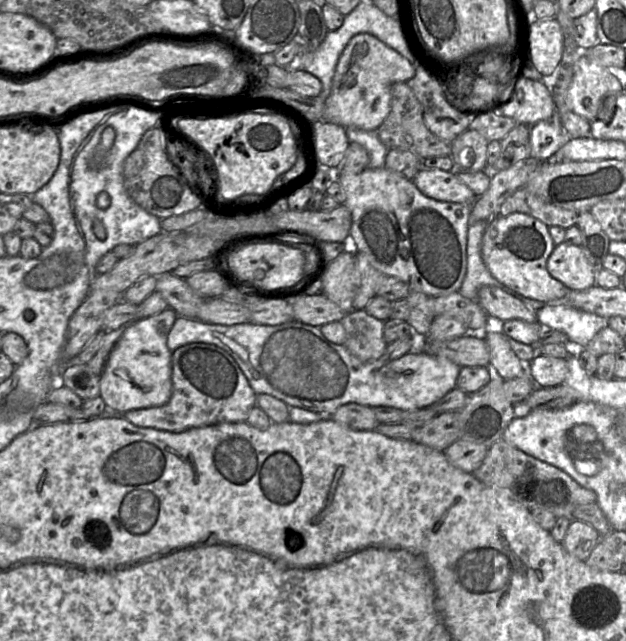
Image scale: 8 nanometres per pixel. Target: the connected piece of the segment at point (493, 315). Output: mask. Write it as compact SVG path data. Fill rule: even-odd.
M481 287L478 291L477 301L493 324L512 319L521 319L529 323L537 322L534 310L529 309L521 300L511 296L501 288Z

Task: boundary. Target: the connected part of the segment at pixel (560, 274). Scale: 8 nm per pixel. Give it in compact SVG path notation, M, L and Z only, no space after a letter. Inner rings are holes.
M555 245L547 260L547 270L568 290L585 290L596 284L598 269L587 259L581 245Z

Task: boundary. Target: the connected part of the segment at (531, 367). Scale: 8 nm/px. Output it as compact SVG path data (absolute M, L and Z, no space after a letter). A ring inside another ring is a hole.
M536 354L527 364L527 372L536 387L553 387L565 380L568 373L567 360Z

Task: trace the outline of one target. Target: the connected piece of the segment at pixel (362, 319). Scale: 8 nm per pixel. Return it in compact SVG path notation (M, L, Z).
M365 309L347 313L341 323L346 333L344 342L345 348L362 362L369 362L380 359L386 349L386 342L383 338L384 322L371 315Z

